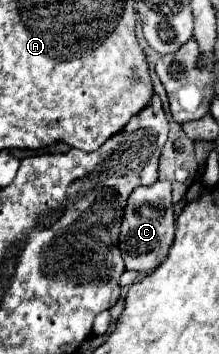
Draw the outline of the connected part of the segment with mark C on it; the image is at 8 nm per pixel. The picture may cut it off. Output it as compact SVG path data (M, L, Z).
M155 181L147 187L137 187L123 209L121 219L121 233L119 233L119 249L125 259L127 271L149 273L157 269L169 253L175 237L175 213L171 203L171 183L169 181Z

